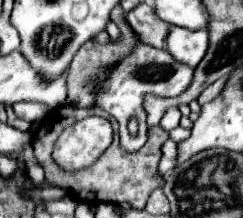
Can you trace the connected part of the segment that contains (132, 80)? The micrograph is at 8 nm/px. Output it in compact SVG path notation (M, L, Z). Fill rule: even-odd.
M138 44L136 50L124 58L110 74L108 82L104 80L102 86L96 92L96 104L102 106L108 114L112 114L118 124L120 124L120 142L122 148L128 152L136 152L146 144L148 138L148 126L146 126L146 116L140 116L140 100L144 98L144 94L158 94L158 96L180 96L192 82L192 74L194 70L190 66L184 66L180 62L176 62L168 50L158 50L152 48L148 44ZM136 118L138 120L138 134L132 136L128 132L128 120Z

